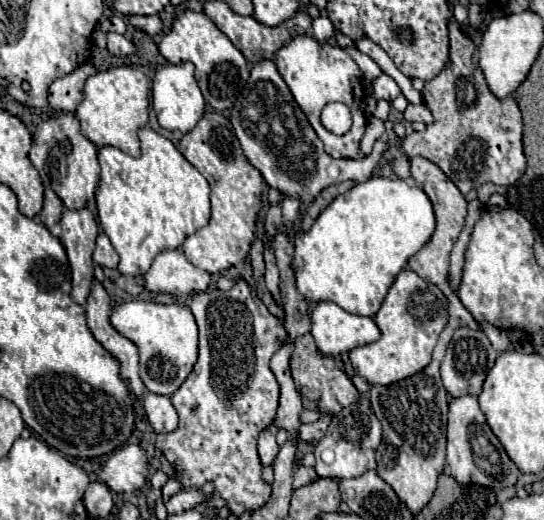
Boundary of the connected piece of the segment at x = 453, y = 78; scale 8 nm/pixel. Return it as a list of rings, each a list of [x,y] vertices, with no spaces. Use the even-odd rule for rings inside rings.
[[[454,17],[448,21],[450,61],[424,85],[422,101],[434,115],[434,123],[422,133],[410,133],[402,147],[408,157],[426,157],[436,163],[446,177],[466,195],[480,183],[514,185],[524,173],[522,153],[522,115],[514,97],[498,99],[486,85],[482,69],[472,61],[474,43],[462,33]]]

